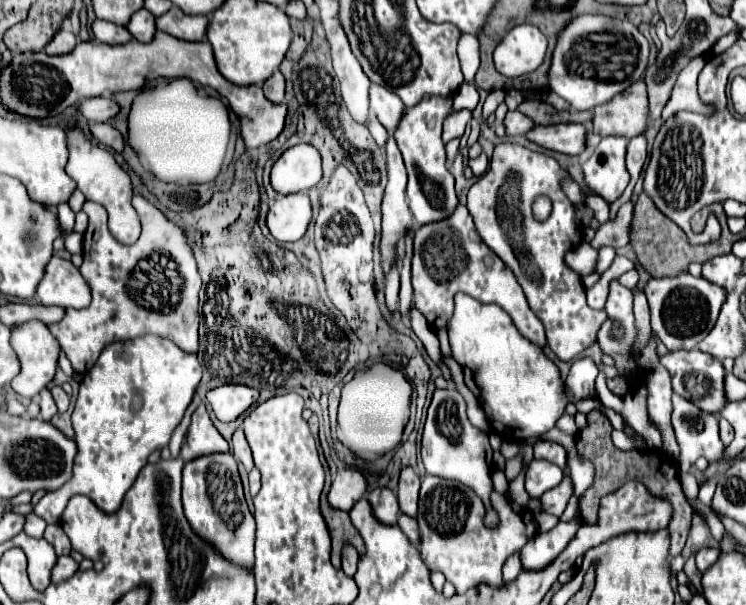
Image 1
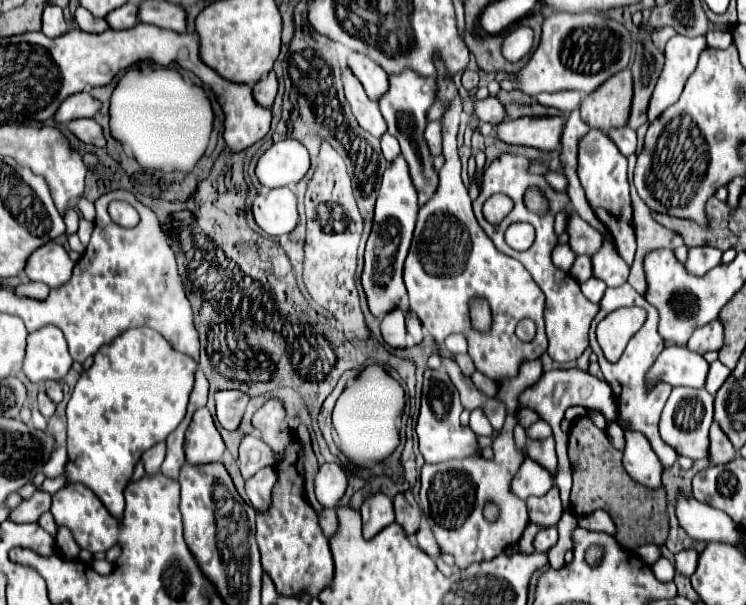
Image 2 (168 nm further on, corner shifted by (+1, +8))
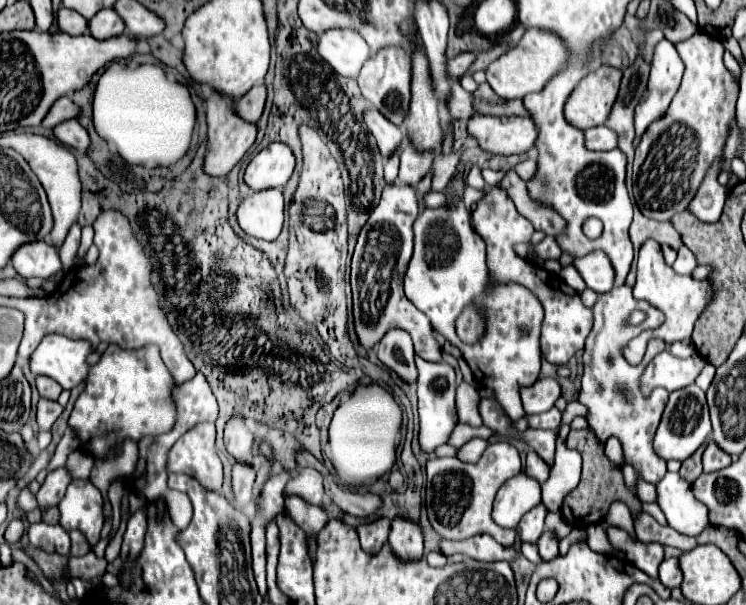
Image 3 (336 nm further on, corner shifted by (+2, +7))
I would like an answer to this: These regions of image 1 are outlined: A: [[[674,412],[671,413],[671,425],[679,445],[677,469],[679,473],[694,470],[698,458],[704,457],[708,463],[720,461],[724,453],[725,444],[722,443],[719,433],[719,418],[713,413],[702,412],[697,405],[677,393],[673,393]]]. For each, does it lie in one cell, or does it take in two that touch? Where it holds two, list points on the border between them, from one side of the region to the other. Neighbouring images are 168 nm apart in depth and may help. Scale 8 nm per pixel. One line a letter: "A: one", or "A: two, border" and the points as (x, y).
A: one

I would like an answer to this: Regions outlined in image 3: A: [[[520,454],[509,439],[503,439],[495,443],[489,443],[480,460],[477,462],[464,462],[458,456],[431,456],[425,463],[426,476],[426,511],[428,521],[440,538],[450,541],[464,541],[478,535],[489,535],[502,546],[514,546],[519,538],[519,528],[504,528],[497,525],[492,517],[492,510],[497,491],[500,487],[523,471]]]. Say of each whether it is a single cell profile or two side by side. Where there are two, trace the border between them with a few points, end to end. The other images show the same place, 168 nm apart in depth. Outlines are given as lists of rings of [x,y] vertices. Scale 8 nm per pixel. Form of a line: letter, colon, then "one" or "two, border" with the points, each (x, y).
A: one

